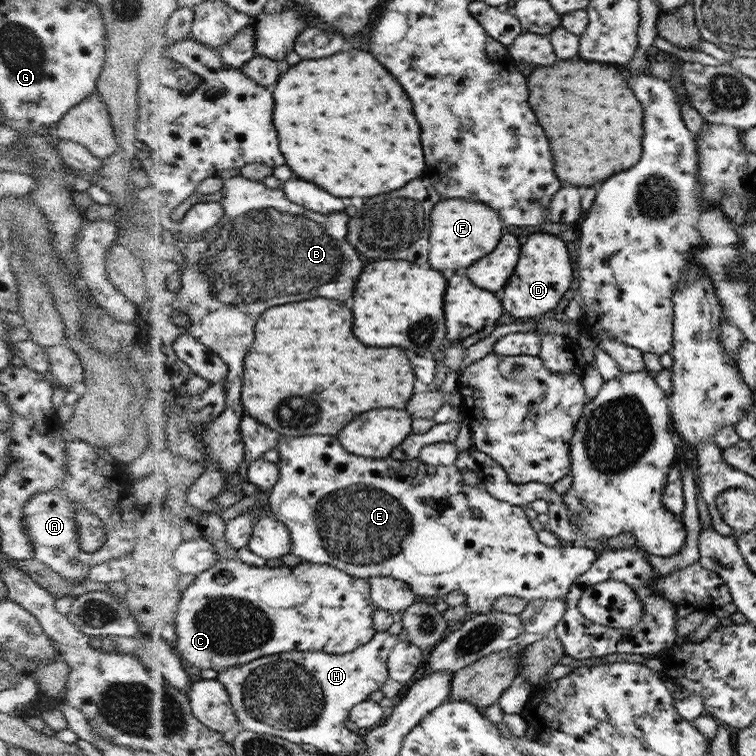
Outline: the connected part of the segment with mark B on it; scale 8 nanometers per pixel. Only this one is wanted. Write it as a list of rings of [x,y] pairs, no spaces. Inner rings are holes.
[[[242,174],[226,180],[223,188],[215,194],[202,196],[195,193],[184,204],[175,210],[156,210],[150,218],[152,222],[164,222],[163,236],[170,243],[175,243],[185,254],[184,262],[175,260],[153,260],[153,258],[138,258],[142,260],[145,285],[150,295],[140,306],[140,318],[154,313],[154,326],[172,324],[175,310],[187,310],[191,318],[190,334],[206,347],[218,353],[228,364],[230,374],[227,382],[227,409],[220,417],[199,430],[203,444],[215,464],[219,464],[229,474],[227,488],[235,488],[245,495],[253,493],[250,484],[242,482],[240,468],[247,460],[247,447],[243,439],[243,420],[248,412],[243,403],[244,372],[246,372],[246,356],[250,354],[252,344],[256,342],[256,324],[258,318],[272,306],[282,306],[290,302],[302,302],[312,298],[336,298],[350,300],[354,298],[354,280],[360,282],[364,272],[364,262],[359,250],[351,243],[351,227],[348,226],[348,214],[322,214],[320,211],[308,209],[292,201],[283,188],[270,188],[265,181],[250,180]],[[201,203],[220,203],[226,209],[225,218],[217,227],[211,228],[203,241],[185,243],[177,240],[170,227],[171,221],[181,221],[188,213]]]

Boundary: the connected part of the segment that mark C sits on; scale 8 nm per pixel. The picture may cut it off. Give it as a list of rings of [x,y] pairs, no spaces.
[[[239,558],[234,560],[221,559],[211,570],[197,576],[197,579],[184,592],[184,598],[180,603],[177,625],[172,629],[171,637],[176,650],[186,662],[196,668],[212,668],[219,673],[235,666],[254,662],[262,657],[273,654],[288,653],[292,651],[324,651],[330,654],[348,654],[366,646],[378,633],[375,628],[375,616],[379,607],[372,593],[372,584],[368,579],[358,578],[328,564],[313,564],[301,562],[296,566],[282,566],[281,568],[270,568],[270,566],[256,566],[244,564]]]

